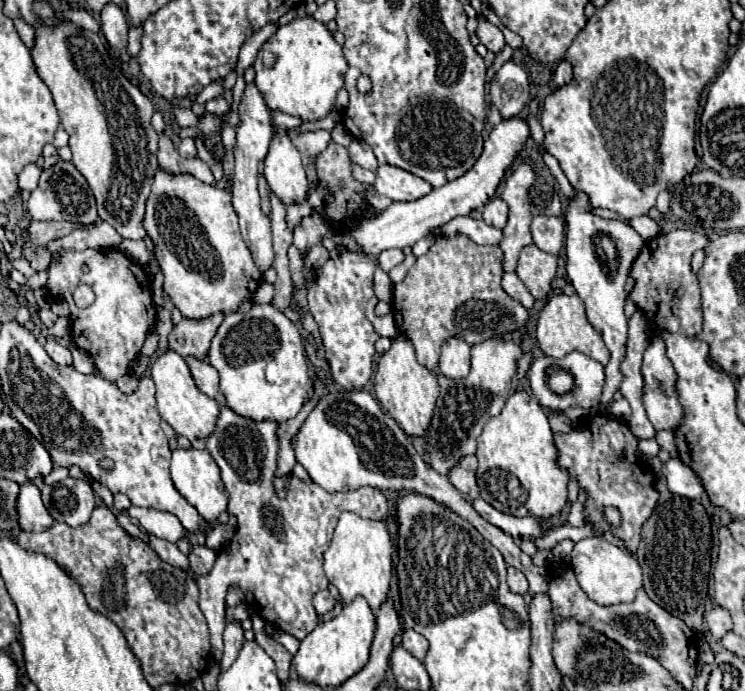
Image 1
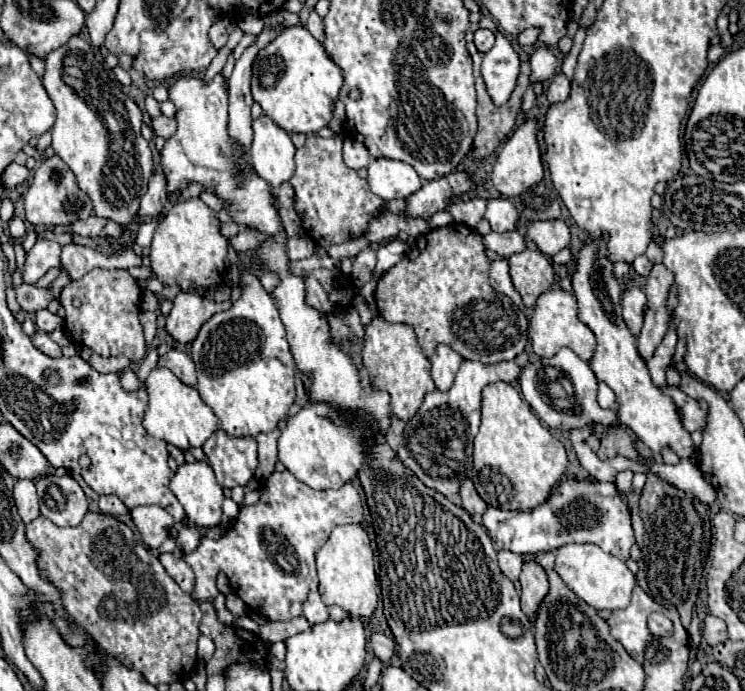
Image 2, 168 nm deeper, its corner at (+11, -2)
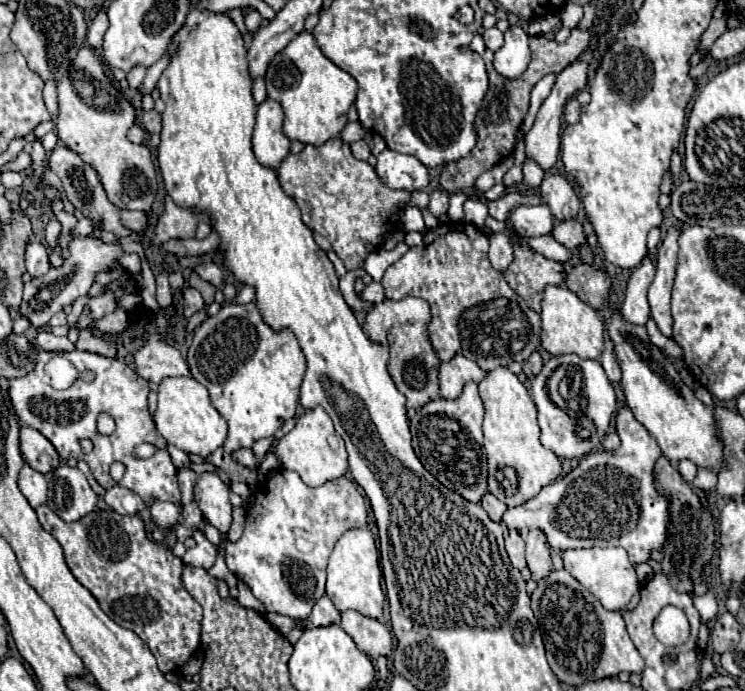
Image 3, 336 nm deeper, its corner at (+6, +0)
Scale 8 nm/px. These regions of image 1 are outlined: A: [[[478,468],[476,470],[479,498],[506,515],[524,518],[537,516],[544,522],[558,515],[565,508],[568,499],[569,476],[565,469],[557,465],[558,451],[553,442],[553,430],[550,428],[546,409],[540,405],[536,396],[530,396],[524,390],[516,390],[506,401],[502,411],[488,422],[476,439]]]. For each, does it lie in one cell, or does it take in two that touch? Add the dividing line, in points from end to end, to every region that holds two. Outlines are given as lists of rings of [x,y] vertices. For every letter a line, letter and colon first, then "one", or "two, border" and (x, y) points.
A: one

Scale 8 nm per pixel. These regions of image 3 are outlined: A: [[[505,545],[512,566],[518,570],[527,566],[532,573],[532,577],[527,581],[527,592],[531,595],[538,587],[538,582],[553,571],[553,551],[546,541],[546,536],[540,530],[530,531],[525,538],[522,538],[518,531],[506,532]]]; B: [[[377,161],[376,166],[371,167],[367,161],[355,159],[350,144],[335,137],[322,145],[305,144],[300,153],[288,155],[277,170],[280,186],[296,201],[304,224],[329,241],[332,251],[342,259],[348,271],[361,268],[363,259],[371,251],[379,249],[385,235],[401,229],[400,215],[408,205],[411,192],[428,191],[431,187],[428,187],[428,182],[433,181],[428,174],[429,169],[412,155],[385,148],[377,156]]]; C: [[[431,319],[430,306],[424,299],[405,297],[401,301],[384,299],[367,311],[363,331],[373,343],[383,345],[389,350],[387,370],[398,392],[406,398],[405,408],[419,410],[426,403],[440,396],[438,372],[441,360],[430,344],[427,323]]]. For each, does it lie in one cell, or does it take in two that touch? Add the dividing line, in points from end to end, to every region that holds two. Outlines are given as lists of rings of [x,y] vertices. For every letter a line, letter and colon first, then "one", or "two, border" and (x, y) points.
A: two, border (525, 538), (524, 560), (527, 565)
B: two, border (375, 167), (375, 173), (389, 188), (403, 189), (410, 192)
C: one

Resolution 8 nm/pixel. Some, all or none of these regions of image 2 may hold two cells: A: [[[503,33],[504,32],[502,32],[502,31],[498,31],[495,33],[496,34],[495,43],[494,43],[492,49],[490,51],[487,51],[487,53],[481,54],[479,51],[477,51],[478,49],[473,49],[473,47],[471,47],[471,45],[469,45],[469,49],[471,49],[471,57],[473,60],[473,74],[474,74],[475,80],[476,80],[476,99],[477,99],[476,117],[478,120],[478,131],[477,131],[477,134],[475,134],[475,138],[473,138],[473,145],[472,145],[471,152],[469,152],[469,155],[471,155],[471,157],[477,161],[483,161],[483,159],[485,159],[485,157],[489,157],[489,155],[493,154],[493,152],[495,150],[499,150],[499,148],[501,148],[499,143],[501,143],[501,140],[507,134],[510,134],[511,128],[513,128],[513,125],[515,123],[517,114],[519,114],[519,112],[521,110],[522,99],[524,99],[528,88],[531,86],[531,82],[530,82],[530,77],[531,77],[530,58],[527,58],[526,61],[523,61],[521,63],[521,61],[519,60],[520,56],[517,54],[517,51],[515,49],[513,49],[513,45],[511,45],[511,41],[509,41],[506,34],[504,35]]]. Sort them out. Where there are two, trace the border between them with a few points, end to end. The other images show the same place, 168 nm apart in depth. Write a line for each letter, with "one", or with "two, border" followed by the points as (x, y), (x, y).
A: two, border (482, 54), (480, 75), (486, 92), (496, 104), (502, 104), (510, 96), (522, 63)

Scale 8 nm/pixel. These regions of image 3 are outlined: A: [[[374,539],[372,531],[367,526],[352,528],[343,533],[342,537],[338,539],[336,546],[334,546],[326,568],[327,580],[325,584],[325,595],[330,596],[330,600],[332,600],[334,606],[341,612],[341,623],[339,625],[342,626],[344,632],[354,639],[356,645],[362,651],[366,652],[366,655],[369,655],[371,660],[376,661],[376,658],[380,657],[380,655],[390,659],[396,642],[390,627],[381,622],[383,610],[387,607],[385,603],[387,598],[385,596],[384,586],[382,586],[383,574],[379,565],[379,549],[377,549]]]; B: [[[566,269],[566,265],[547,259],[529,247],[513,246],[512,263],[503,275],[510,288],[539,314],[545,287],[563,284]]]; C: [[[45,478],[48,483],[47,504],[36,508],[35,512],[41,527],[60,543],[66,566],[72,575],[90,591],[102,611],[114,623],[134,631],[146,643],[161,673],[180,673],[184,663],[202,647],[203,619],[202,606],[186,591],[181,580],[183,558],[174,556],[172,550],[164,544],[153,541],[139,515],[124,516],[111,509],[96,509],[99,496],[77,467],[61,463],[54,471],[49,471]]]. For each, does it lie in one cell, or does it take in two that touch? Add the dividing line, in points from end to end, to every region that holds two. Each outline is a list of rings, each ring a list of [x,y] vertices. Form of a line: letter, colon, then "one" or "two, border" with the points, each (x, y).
A: two, border (341, 612), (353, 609), (361, 614), (380, 620)
B: one
C: two, border (47, 503), (61, 518), (68, 522), (81, 518), (95, 507)

